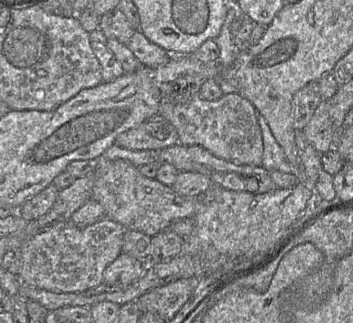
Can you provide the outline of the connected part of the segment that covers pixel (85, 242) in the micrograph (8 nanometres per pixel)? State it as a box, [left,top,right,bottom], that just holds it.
[20,218,126,293]

